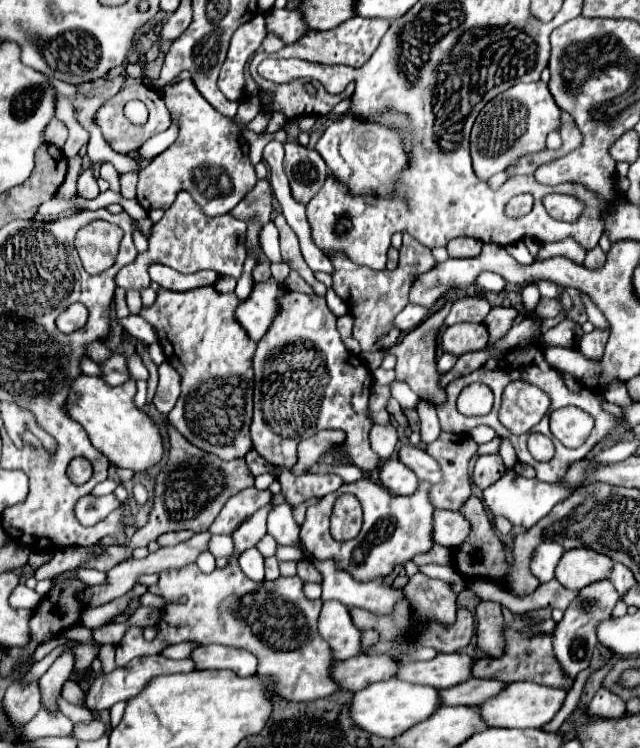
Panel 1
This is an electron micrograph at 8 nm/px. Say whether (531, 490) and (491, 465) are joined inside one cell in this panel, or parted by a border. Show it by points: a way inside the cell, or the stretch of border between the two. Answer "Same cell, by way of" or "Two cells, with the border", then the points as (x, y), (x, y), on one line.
Two cells, with the border (483, 491), (486, 488), (493, 486), (506, 473), (505, 461), (503, 461), (503, 458), (499, 455)

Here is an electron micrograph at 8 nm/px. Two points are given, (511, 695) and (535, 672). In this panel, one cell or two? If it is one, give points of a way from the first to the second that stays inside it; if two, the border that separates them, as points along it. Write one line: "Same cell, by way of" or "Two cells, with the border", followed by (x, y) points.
Two cells, with the border (505, 685), (512, 682), (528, 681), (535, 682), (536, 684), (541, 684), (544, 686), (561, 688), (567, 691)

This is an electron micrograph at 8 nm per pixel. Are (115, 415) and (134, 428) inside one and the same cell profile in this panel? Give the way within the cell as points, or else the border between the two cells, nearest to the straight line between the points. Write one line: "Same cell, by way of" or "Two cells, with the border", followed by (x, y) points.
Same cell, by way of (122, 425)

